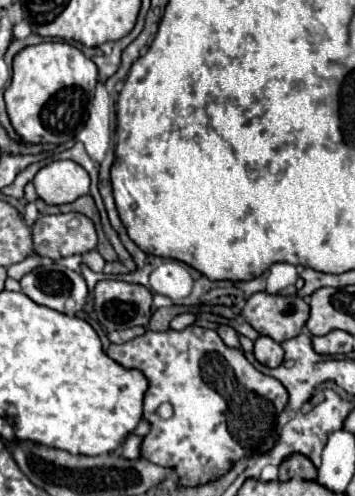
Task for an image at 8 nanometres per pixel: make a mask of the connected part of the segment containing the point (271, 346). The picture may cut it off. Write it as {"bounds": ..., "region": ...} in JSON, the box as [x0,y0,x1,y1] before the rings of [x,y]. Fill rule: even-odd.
{"bounds":[255,337,283,367],"region":[[[259,337],[255,341],[255,359],[267,367],[279,367],[283,361],[283,349],[271,337]]]}

